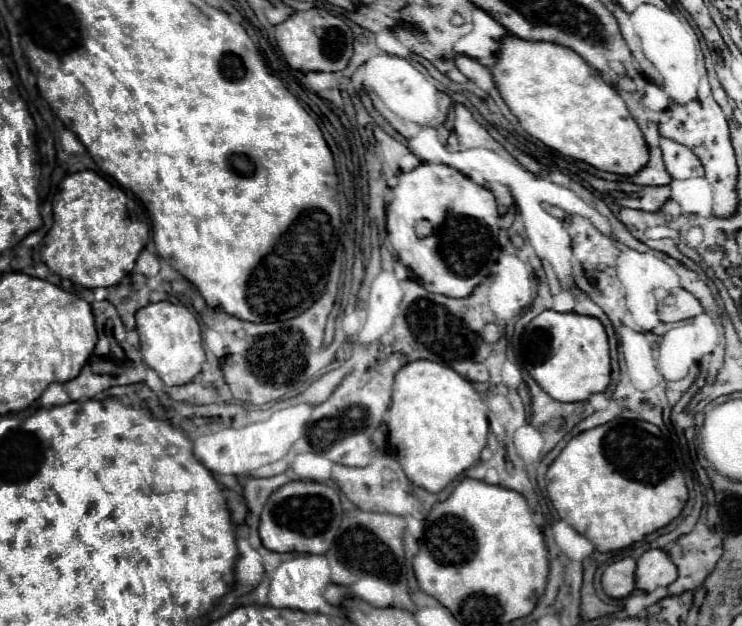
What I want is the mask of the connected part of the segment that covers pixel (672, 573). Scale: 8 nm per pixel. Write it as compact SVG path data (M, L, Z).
M649 549L637 561L637 589L651 593L657 587L667 587L677 579L677 567L663 549Z

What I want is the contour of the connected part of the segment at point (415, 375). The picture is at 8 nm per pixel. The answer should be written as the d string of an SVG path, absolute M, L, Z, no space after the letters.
M419 359L407 363L399 369L393 383L393 401L389 407L389 447L397 455L401 467L405 467L405 475L417 485L427 491L443 491L459 473L475 465L481 455L481 449L487 445L489 435L489 421L487 421L487 407L479 393L473 389L473 383L461 377L447 365Z

